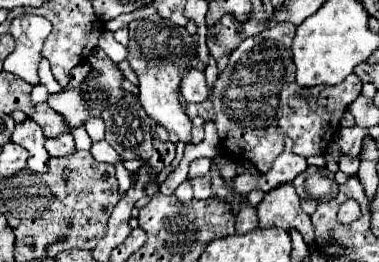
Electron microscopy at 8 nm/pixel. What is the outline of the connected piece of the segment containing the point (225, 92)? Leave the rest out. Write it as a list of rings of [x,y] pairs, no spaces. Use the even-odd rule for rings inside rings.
[[[277,22],[277,26],[271,26],[257,36],[245,38],[239,48],[231,52],[225,72],[221,72],[215,82],[213,96],[209,96],[203,104],[187,104],[187,114],[191,118],[201,116],[203,120],[215,120],[221,146],[225,146],[233,158],[259,158],[255,166],[263,168],[261,172],[267,172],[275,158],[285,150],[287,138],[293,140],[293,152],[303,158],[323,154],[339,128],[343,112],[361,94],[363,86],[357,74],[349,74],[345,82],[337,86],[325,86],[325,92],[321,94],[299,88],[295,80],[283,80],[283,66],[293,62],[293,36],[295,26],[291,22]],[[293,94],[313,96],[311,114],[293,114],[287,104]]]

